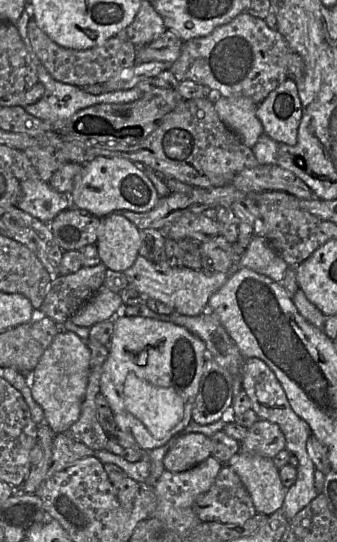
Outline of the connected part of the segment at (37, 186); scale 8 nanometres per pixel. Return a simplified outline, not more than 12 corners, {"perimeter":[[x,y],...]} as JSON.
{"perimeter":[[40,179],[20,181],[16,207],[44,223],[71,206]]}

